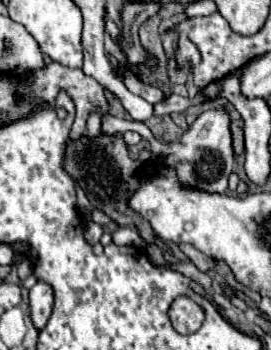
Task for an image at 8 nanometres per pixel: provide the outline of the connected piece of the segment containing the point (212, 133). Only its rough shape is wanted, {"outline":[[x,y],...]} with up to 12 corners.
{"outline":[[203,112],[179,142],[142,122],[102,117],[101,131],[137,131],[191,188],[227,192],[235,170],[229,118]]}

